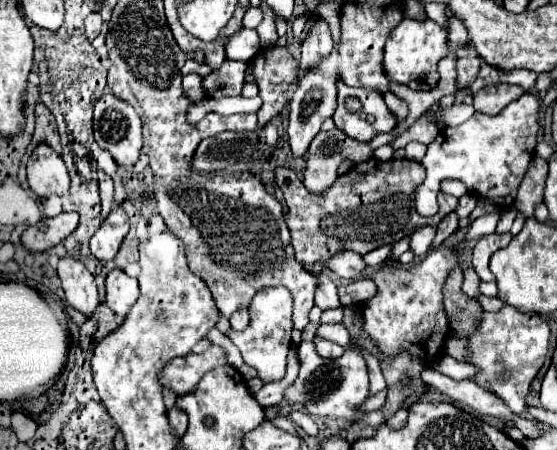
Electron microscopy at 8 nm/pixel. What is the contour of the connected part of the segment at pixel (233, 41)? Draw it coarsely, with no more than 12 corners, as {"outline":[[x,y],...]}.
{"outline":[[253,30],[225,38],[227,60],[249,62],[259,52]]}

